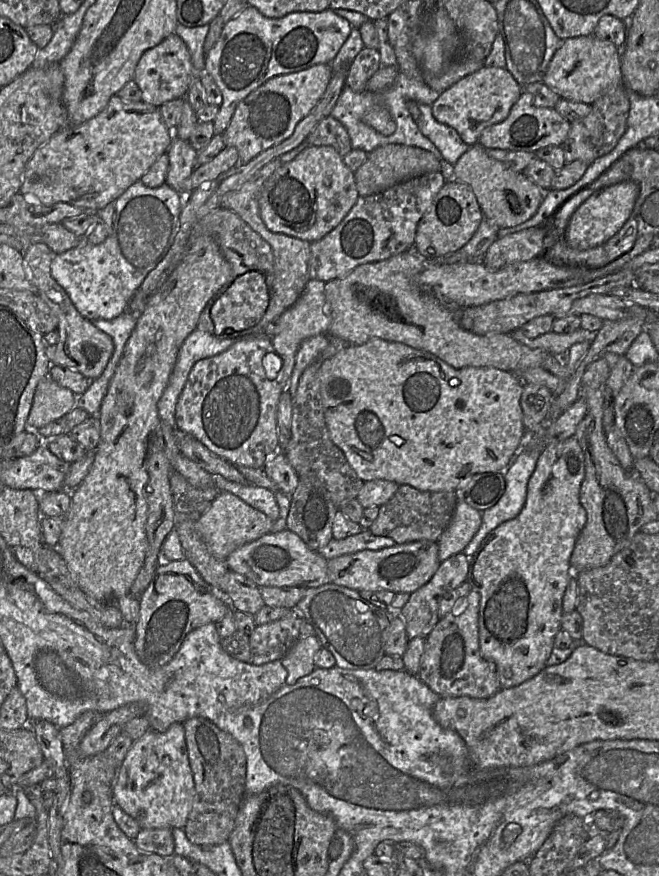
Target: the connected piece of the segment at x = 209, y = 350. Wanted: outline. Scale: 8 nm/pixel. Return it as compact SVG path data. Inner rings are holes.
M198 329L186 338L179 349L168 384L157 403L162 422L176 429L176 405L194 364L201 359L224 352L243 338L219 338Z

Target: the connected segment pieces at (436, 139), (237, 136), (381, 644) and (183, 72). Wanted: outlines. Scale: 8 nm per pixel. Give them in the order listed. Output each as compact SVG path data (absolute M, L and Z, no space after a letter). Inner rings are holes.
M418 103L418 109L421 116L417 125L421 133L436 146L444 160L454 166L470 146L461 139L454 128L434 118L430 105Z
M317 64L299 72L273 77L243 99L223 133L225 145L238 151L236 166L247 164L263 151L288 139L297 124L318 104L332 74L331 64Z
M335 584L308 588L295 609L310 623L321 646L334 656L336 665L344 669L373 669L385 655L393 615L364 599L358 591Z
M174 33L142 55L135 69L134 81L142 92L143 102L160 108L170 100L186 98L196 74L187 45Z

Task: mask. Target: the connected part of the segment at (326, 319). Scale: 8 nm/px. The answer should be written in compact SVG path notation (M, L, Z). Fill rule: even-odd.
M309 279L298 300L290 308L286 309L285 312L279 317L279 319L279 333L272 337L272 344L276 354L282 360L281 371L283 371L285 375L285 380L288 379L289 385L289 379L295 365L296 353L301 343L308 338L312 338L318 335L328 335L329 333L330 313L328 311L325 295L325 283L319 280Z

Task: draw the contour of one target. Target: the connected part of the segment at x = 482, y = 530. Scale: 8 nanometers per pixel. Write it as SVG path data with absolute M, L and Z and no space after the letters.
M523 448L504 471L505 491L499 501L483 511L482 524L462 554L471 557L485 537L503 522L514 519L521 512L527 496L527 485L537 459L544 448Z

